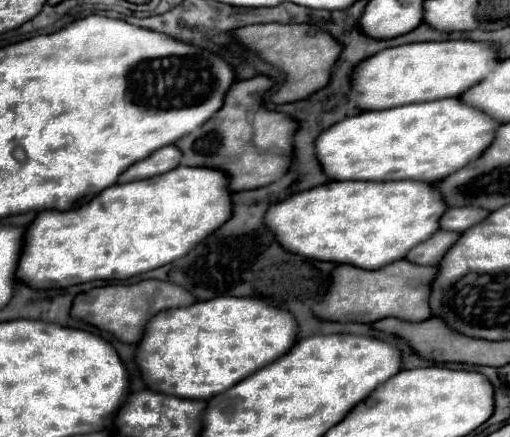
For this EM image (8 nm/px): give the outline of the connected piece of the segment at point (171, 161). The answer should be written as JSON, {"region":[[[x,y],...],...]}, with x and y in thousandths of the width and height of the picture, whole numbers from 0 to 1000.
{"region":[[[345,332],[318,336],[310,350],[294,355],[286,368],[271,368],[255,387],[247,387],[247,396],[231,405],[231,419],[255,419],[255,414],[318,400],[325,391],[345,387],[353,378],[353,364],[357,364],[357,346]]]}

